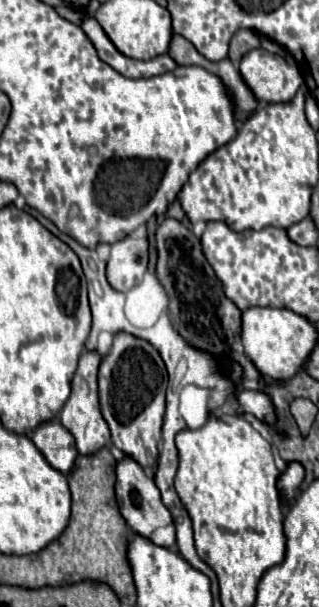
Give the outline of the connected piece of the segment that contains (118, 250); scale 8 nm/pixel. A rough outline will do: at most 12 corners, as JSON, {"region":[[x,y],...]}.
{"region":[[147,240],[111,244],[107,282],[117,292],[137,286],[147,268]]}

